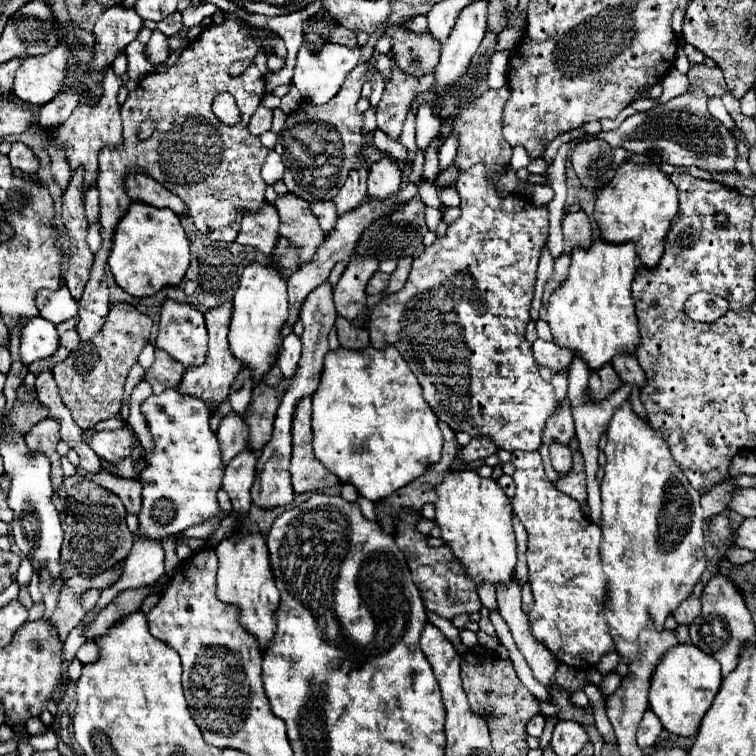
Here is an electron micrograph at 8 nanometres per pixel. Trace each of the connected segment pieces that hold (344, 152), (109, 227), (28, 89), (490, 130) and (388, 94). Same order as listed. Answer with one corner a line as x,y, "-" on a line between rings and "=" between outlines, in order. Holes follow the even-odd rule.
367,64
355,66
337,96
333,96
327,104
313,106
311,102
301,102
299,108
287,116
283,132
279,132
275,152
283,158
283,182
291,194
297,194
307,202
333,200
351,170
365,164
369,168
373,162
385,158
387,152
381,152
373,142
369,146
363,144
363,118
357,110
357,100
361,98
365,70
=
225,12
225,22
223,24
211,24
207,28
203,28
203,32
181,52
179,60
167,68
165,72
153,72
147,74
145,78
139,80
137,88
133,92
129,92
125,104
121,106
121,118
123,118
123,146
119,150
103,150
99,156
99,180
97,180
97,188
99,188
99,226
101,226
101,238
103,238
103,246
101,250
95,254
93,260
93,268
91,268
91,278
85,286
85,292
79,300
79,322
77,322
77,332
81,336
81,340
91,340
93,334
97,334
109,314
109,288
105,284
105,266
107,266
107,258
111,252
111,240
113,240
113,232
117,228
119,218
125,216
125,212
131,206
131,198
125,194
125,178
131,174
145,174
151,176
153,180
157,180
161,186
165,186
169,192
173,192
175,196
179,196
187,208
189,208
189,216
193,220
193,224
197,226
199,232
203,232
205,236
209,236
215,242
235,242
237,234
239,234
239,224
243,214
247,212
259,212
265,204
265,188
267,184
261,178
261,166
267,158
267,148
259,142
257,136
253,136
247,128
249,118
253,116
253,112
257,110
257,106
261,104
263,96
265,96
265,78
259,72
259,68
255,64
251,64
245,74
241,74
239,78
231,78
229,76
229,66
233,62
241,62
241,60
253,60
257,56
257,52
265,52
271,54
273,48
267,40
253,36
253,34
271,34
271,28
261,28
261,26
251,26
249,22
245,22
241,16
233,14
233,12
-
219,92
229,92
235,102
237,108
241,112
241,120
235,126
225,126
221,124
211,110
211,102
-
143,120
153,120
157,122
157,132
141,142
139,138
135,138
135,132
139,128
139,124
=
59,44
45,56
25,58
15,74
15,96
35,106
51,102
59,94
67,78
65,70
69,56
71,50
=
503,86
499,90
483,92
469,106
461,108
457,118
453,120
453,132
457,134
457,140
459,140
457,156
453,160
453,166
457,166
457,170
469,170
473,164
481,162
485,166
485,170
489,170
489,174
495,174
501,168
509,166
513,148
509,146
509,142
505,142
505,138
501,134
501,110
503,110
507,98
509,98
509,90
507,90
507,86
=
393,62
393,78
385,86
383,100
377,108
377,126
389,138
399,138
409,102
413,98
413,90
417,86
419,86
419,80
405,76

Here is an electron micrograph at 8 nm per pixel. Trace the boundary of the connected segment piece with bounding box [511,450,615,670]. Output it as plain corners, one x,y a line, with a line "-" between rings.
517,450
511,462
517,468
513,474
516,492
511,504
527,530
527,566
533,592
533,608
529,612
531,634
559,662
587,670
605,652
615,650
603,618
607,580
599,564
601,530
583,516
573,498
561,494
549,482
539,452

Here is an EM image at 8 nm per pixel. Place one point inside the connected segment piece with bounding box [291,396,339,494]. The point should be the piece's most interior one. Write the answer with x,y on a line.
308,474

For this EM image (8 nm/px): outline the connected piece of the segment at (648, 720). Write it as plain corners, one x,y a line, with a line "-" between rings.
647,710
641,724
639,724
639,730
637,730
637,746
639,748
653,746
661,730
663,730
663,726
661,726
659,718
651,710

